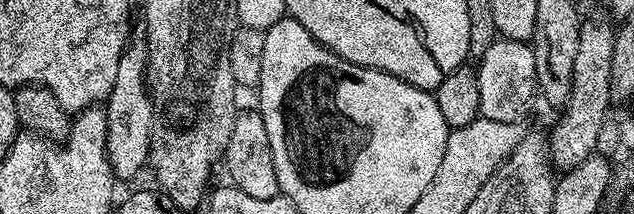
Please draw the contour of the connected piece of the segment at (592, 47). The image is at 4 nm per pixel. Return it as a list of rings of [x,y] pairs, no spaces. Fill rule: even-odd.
[[[583,18],[582,28],[580,29],[580,45],[576,53],[576,65],[572,65],[572,85],[573,91],[570,93],[570,99],[567,101],[562,115],[558,119],[558,124],[551,131],[548,131],[548,142],[550,144],[549,160],[559,172],[565,173],[579,167],[582,162],[596,152],[596,137],[600,134],[600,125],[608,122],[606,115],[612,110],[610,101],[610,86],[612,85],[612,53],[614,52],[614,32],[615,24],[610,24],[609,18],[589,19]]]

